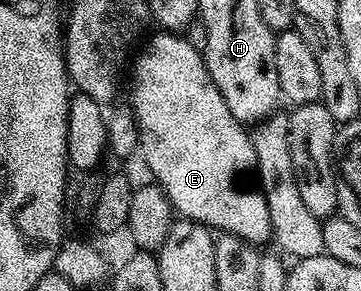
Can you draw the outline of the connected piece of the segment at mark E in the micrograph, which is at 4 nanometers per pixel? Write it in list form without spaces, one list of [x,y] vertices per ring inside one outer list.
[[[159,33],[148,44],[143,44],[144,52],[140,56],[135,56],[134,66],[130,71],[130,79],[132,75],[132,100],[130,106],[132,112],[136,115],[138,121],[138,133],[140,134],[140,149],[138,152],[139,158],[144,158],[144,163],[148,166],[148,171],[156,186],[163,189],[166,197],[172,202],[173,212],[177,216],[185,219],[192,219],[195,223],[202,223],[205,227],[216,233],[225,235],[237,235],[242,237],[248,243],[263,245],[264,242],[269,242],[272,239],[272,226],[270,225],[270,209],[266,205],[266,197],[263,191],[253,189],[247,191],[244,188],[244,178],[250,176],[256,170],[256,154],[254,153],[254,145],[252,144],[252,136],[246,130],[245,124],[240,123],[234,117],[234,113],[230,113],[230,109],[226,109],[226,101],[222,97],[222,93],[218,93],[218,85],[214,85],[214,81],[210,77],[207,65],[204,64],[204,57],[201,52],[194,49],[194,45],[190,45],[187,38],[180,33]]]

